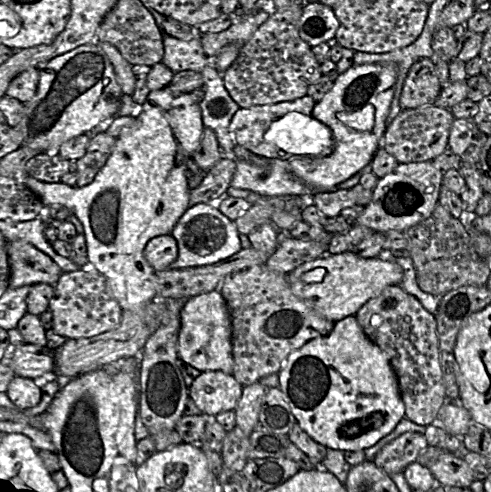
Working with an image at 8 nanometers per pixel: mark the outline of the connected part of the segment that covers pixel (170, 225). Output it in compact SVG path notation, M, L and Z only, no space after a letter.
M167 86L162 89L150 92L145 102L137 108L135 124L122 130L122 132L116 139L115 146L107 162L100 169L100 171L97 173L94 180L90 184L83 187L77 187L68 186L62 182L47 183L37 180L29 175L23 175L21 177L21 181L41 200L45 207L51 205L63 205L67 207L70 212L75 215L77 219L82 223L84 228L83 234L85 235L86 240L89 265L93 265L98 273L100 273L104 277L111 294L117 300L122 311L129 310L135 313L143 313L143 309L148 303L158 299L156 298L156 289L154 285L155 270L145 260L143 256L143 250L146 243L151 238L158 235L171 234L171 231L173 230L179 218L190 207L190 190L188 188L186 178L186 163L189 158L193 157L204 128L205 127L203 125L199 103L196 103L191 98L189 93L173 93L169 86Z

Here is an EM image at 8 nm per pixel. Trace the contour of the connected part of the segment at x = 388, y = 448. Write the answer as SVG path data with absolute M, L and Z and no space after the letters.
M406 432L383 446L375 455L373 462L391 476L403 472L427 447L425 433Z

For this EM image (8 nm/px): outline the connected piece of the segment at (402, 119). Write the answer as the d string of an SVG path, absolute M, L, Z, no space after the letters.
M434 105L402 109L386 127L382 137L382 147L399 163L432 161L448 147L448 138L454 119L449 109Z

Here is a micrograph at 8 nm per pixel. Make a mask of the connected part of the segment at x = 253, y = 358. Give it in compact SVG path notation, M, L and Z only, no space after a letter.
M265 264L255 265L228 275L218 289L226 301L231 318L232 375L243 387L279 373L294 350L333 330L335 322L296 296L285 275L270 270Z

